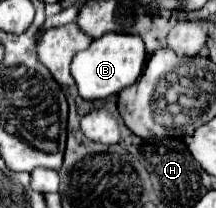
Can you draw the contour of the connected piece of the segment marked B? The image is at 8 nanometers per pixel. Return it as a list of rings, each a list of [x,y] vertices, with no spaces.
[[[105,33],[95,39],[85,51],[79,51],[71,63],[71,75],[77,83],[79,95],[83,99],[95,101],[105,99],[109,95],[119,93],[121,89],[133,85],[145,67],[147,55],[145,45],[139,35],[123,35],[123,33]]]

